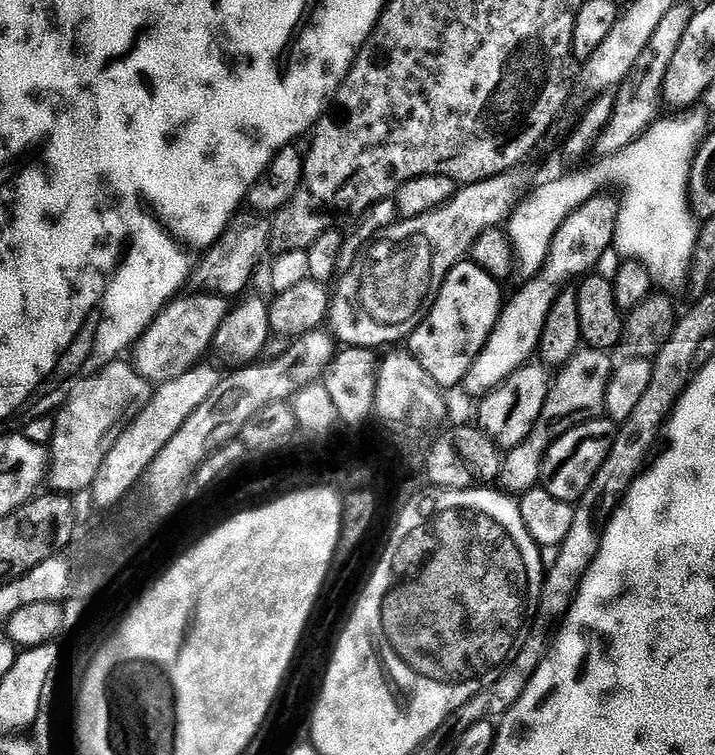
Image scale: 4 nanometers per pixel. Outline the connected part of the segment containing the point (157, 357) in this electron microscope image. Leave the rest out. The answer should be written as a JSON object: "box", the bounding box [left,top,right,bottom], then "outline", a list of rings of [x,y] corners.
{"box":[134,291,230,382],"outline":[[[215,291],[196,292],[193,296],[177,295],[156,315],[153,322],[134,344],[134,367],[150,382],[163,382],[182,375],[205,359],[208,347],[214,344],[219,327],[226,318],[230,304]]]}

